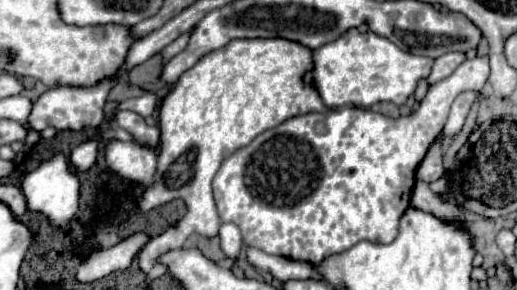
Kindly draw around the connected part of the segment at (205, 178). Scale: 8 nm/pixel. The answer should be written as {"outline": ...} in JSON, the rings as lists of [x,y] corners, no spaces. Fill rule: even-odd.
{"outline":[[[279,37],[237,39],[207,53],[193,69],[181,75],[181,81],[177,81],[161,103],[157,173],[153,183],[141,193],[139,209],[155,209],[163,201],[183,199],[187,213],[177,225],[151,239],[137,253],[143,273],[149,273],[153,261],[165,249],[181,247],[189,235],[199,233],[209,239],[217,235],[221,221],[213,201],[211,181],[227,157],[249,145],[259,133],[291,117],[327,111],[317,91],[303,81],[303,75],[309,73],[309,53],[311,49],[293,41],[281,41]]]}

